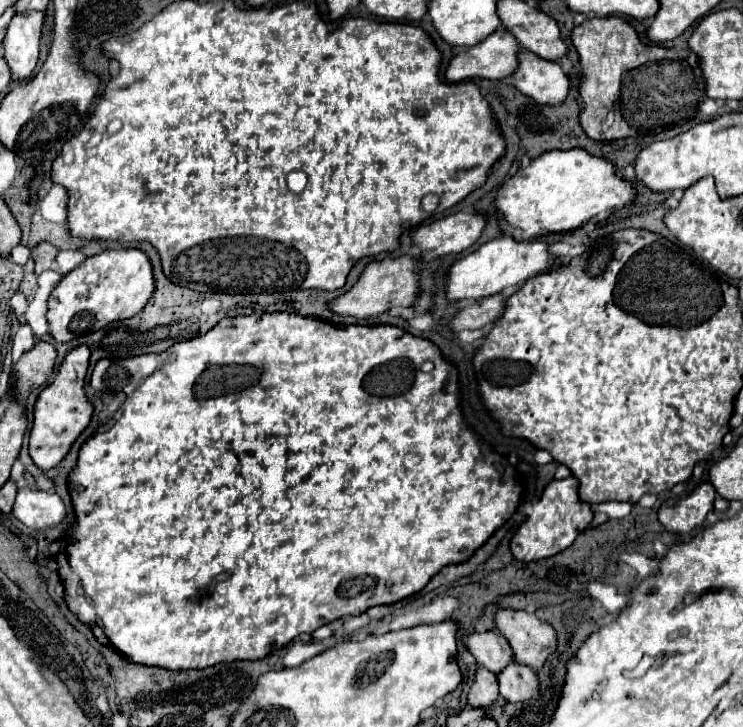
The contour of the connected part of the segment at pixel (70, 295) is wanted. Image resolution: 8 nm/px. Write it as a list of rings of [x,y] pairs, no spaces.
[[[104,250],[86,258],[68,272],[48,298],[48,332],[56,342],[68,342],[80,334],[100,330],[114,320],[126,320],[138,314],[154,292],[150,260],[142,250]]]

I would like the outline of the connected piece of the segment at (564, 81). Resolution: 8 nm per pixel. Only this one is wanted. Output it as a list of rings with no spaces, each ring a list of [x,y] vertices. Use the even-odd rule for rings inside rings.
[[[528,50],[518,52],[518,66],[512,74],[512,84],[538,104],[562,104],[570,88],[570,80],[558,62],[538,58]]]

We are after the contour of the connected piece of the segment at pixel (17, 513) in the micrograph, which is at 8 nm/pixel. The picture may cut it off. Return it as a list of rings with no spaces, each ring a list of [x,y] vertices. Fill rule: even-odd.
[[[18,488],[12,514],[28,528],[40,530],[40,528],[52,528],[58,522],[62,522],[62,518],[66,516],[66,510],[58,494]]]

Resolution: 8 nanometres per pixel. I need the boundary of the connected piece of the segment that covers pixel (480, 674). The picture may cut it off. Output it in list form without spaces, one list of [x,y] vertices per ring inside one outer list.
[[[480,668],[474,676],[474,684],[470,686],[470,692],[466,696],[468,704],[472,708],[488,708],[498,698],[498,680],[496,674],[492,674],[486,668]]]

